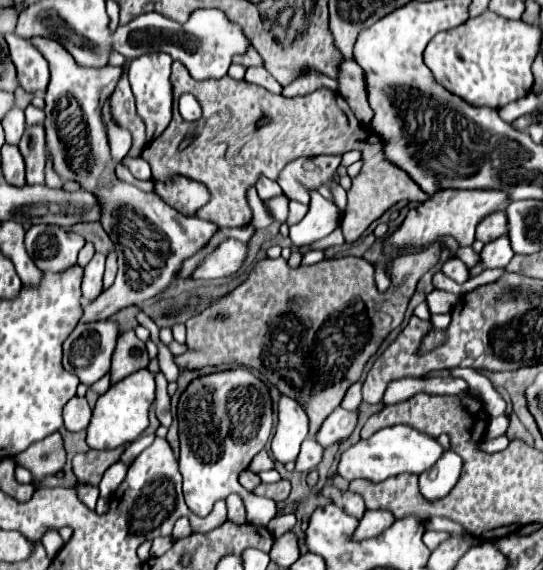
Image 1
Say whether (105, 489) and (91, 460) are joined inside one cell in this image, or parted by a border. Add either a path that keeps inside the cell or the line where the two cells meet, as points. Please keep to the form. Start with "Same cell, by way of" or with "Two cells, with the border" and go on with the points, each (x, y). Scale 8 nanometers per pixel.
Two cells, with the border (98, 486), (106, 469), (120, 460)

